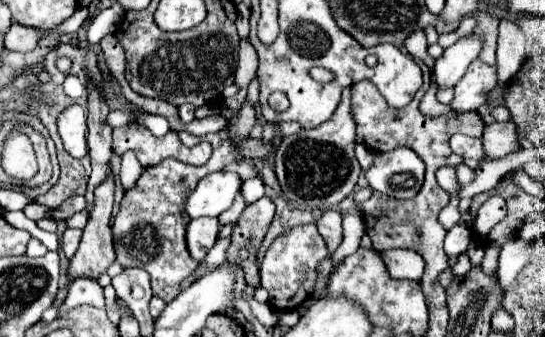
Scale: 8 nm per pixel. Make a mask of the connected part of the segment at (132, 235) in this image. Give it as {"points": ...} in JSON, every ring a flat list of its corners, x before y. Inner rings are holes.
{"points":[[241,39,239,47,241,47,239,49,239,67,235,71,235,85,239,85,239,93,221,101,223,103,223,117,227,119,227,125,221,131,207,135,207,141,213,145,213,155,207,161,207,165,195,167,195,165,181,163,177,159,163,159,155,167,145,167,141,177,137,179,135,187,125,191,123,201,121,201,121,209,113,219,113,245,115,245,117,263,121,263,123,267,145,269,151,275,153,295,163,299,165,303,171,303,177,297,179,283,187,275,191,275,199,265,191,257,191,253,187,249,187,241,185,241,187,225,191,221,185,211,185,201,187,201,189,193,197,187,197,183,205,175,225,169,231,161,239,161,239,159,247,159,247,157,251,157,251,159,267,157,269,151,272,151,271,141,264,143,261,139,253,137,239,141,239,145,235,147,235,139,231,135,231,121,239,113,239,109,247,97,247,87,257,73,257,51,251,45,251,41]]}

